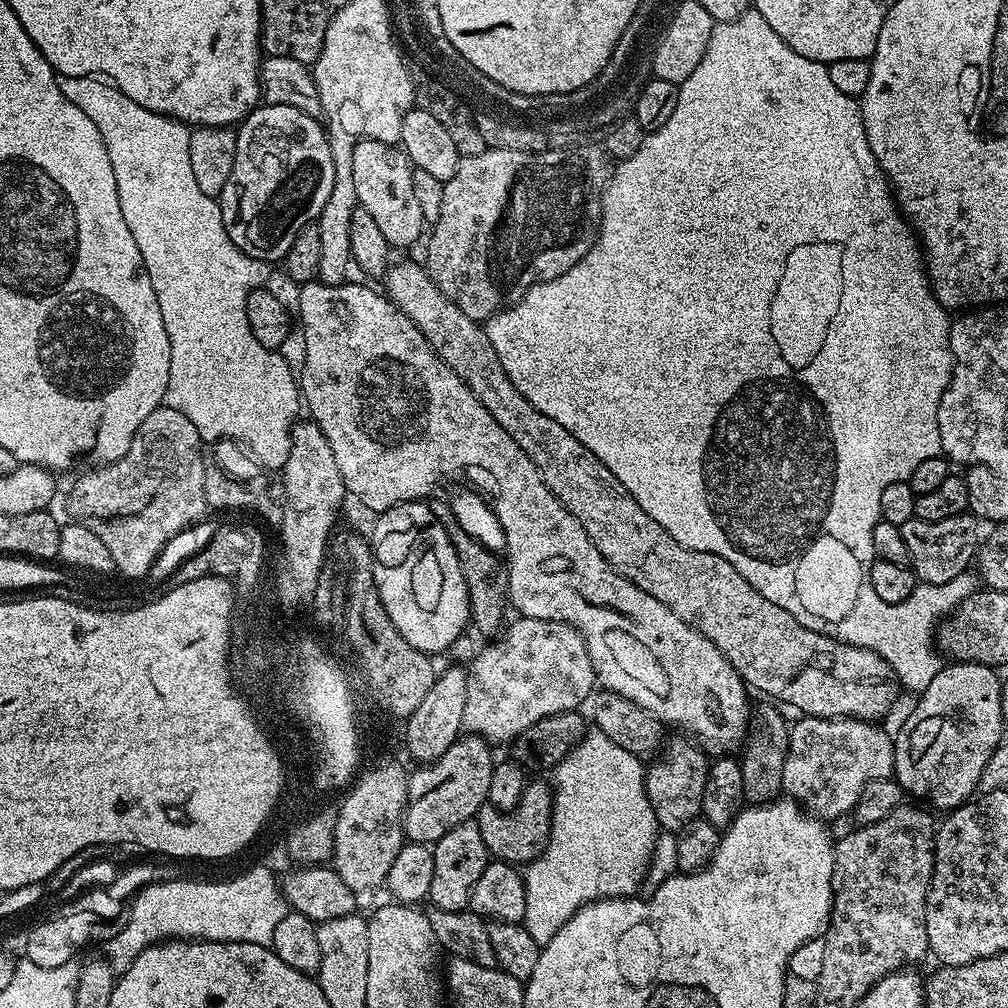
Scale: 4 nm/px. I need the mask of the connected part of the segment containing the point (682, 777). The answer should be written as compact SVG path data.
M688 738L669 739L658 758L647 765L644 773L644 785L654 810L654 818L661 829L673 834L684 831L691 820L701 815L702 794L706 794L706 782L710 757L699 744Z

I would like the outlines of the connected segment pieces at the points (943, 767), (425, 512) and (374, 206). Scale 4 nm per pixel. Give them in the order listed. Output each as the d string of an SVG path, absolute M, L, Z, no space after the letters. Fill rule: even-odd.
M952 662L941 667L938 674L934 674L934 682L926 688L924 692L919 693L916 705L912 708L912 713L904 720L904 725L900 728L900 733L894 736L894 779L909 797L917 796L925 805L931 806L933 809L944 808L943 810L951 810L959 808L961 804L967 804L973 799L974 793L979 789L980 779L982 778L982 768L986 766L986 762L990 762L990 758L994 754L994 750L1002 743L1002 737L1005 735L1005 728L1002 726L1002 694L1000 693L1001 677L996 677L997 669L987 664L969 664L967 662Z
M424 502L399 504L388 508L379 513L375 520L376 525L372 528L372 536L370 535L374 557L372 569L382 606L386 606L386 614L390 614L390 622L394 622L402 638L406 638L406 642L410 642L410 646L420 652L437 654L436 652L446 651L463 634L464 627L467 629L470 624L466 582L458 566L458 554L446 530Z
M358 140L354 146L352 167L360 207L373 216L389 246L408 248L420 235L425 235L426 221L414 195L413 166L403 148L386 142Z

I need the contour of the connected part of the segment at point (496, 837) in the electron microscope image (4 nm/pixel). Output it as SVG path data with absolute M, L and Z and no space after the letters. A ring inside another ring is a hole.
M529 779L518 806L509 812L499 812L494 805L481 806L474 817L482 842L486 842L489 857L505 864L527 866L543 852L548 844L548 831L552 829L552 789L549 781Z

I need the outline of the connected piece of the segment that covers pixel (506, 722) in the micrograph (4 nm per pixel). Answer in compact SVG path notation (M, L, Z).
M520 616L511 624L512 621L503 629L499 638L485 643L488 645L466 668L468 682L466 706L462 706L463 731L488 741L492 746L507 745L520 736L526 726L534 726L534 722L542 722L542 718L577 711L581 707L579 704L584 699L585 703L597 687L596 671L579 630L560 620L541 620L529 616Z

